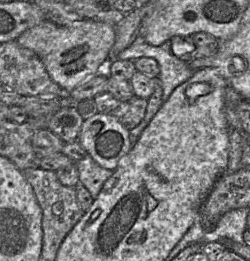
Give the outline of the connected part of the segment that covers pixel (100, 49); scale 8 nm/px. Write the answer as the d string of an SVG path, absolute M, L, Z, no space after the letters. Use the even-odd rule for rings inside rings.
M83 19L70 25L57 25L45 20L26 30L16 41L38 55L50 78L67 93L96 74L111 76L109 63L101 69L115 41L115 26L110 24Z

